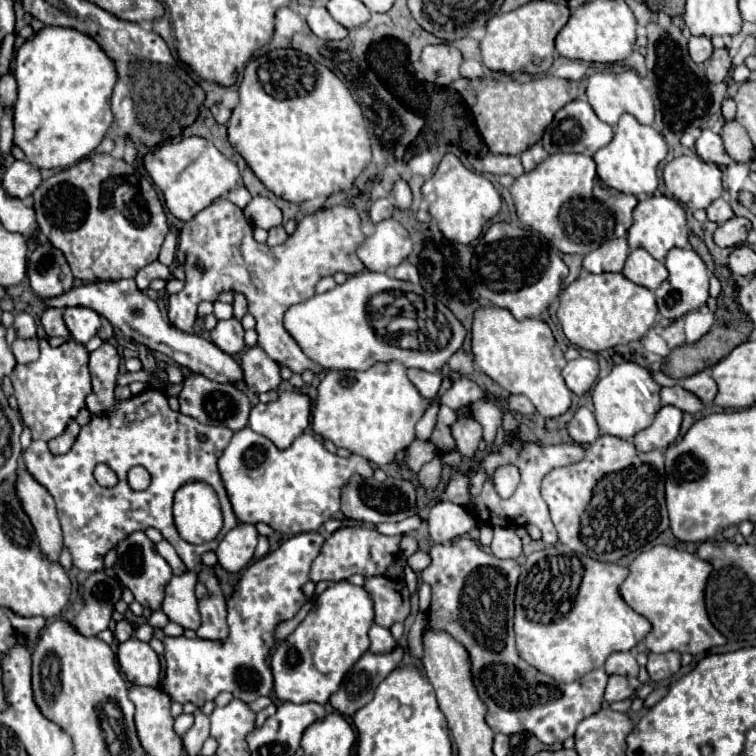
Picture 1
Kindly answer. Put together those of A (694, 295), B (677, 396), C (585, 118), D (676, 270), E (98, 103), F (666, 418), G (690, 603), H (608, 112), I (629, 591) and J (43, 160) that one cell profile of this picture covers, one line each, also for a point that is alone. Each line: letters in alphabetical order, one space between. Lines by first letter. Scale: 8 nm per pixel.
A D
B
C
E J
F
G I
H

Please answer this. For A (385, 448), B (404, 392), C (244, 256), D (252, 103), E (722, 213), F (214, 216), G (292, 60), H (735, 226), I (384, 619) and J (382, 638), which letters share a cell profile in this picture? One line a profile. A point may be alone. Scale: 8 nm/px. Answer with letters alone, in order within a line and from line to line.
A B
C F
D G
E
H
I
J

